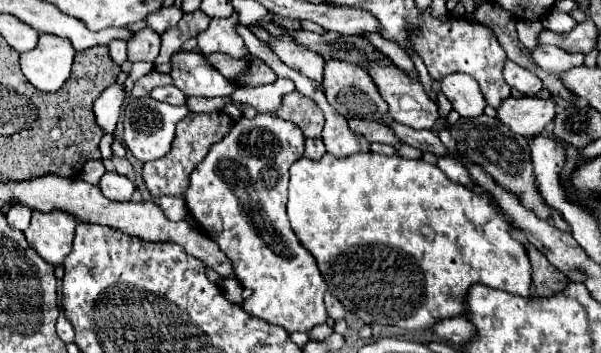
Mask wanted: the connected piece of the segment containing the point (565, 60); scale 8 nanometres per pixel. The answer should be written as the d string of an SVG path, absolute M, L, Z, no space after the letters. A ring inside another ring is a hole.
M540 45L536 53L538 57L534 57L534 61L548 73L562 73L584 63L584 53L566 53L554 45Z

